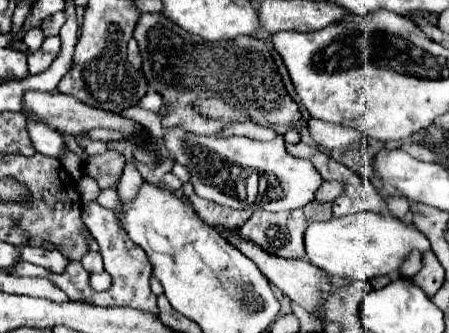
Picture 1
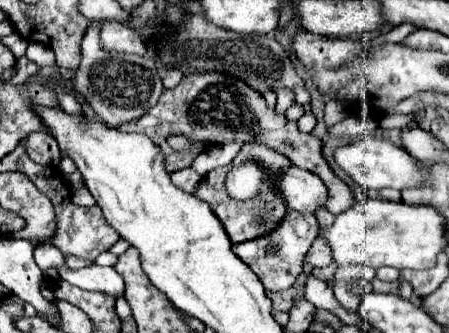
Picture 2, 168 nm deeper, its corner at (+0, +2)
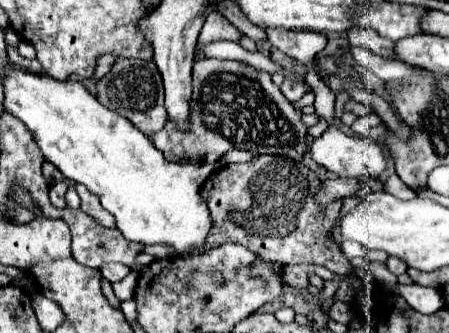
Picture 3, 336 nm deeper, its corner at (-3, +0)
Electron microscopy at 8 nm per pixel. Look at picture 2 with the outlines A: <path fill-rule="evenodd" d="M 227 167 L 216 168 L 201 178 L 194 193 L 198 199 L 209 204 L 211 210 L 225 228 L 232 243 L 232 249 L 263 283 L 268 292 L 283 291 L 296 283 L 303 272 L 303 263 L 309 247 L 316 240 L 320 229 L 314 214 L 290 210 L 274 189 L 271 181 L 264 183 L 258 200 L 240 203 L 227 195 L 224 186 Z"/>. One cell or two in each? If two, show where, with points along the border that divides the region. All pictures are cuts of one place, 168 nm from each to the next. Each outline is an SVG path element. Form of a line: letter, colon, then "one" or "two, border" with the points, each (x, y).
A: two, border (288, 209), (266, 232), (232, 244)

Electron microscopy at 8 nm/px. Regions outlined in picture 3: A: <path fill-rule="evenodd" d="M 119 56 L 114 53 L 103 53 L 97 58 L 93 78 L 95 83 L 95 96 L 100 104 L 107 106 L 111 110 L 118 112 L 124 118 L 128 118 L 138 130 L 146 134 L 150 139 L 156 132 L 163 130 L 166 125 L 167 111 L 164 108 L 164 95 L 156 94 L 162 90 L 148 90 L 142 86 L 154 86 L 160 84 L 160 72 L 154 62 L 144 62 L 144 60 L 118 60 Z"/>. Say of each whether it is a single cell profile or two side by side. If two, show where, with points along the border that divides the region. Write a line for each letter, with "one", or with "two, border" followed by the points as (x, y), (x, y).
A: two, border (117, 59), (108, 72), (96, 81)

